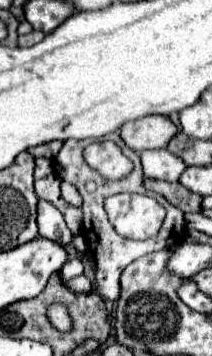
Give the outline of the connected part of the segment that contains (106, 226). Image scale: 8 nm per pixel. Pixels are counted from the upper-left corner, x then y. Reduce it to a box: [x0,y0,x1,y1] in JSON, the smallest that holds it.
[54,131,186,301]

